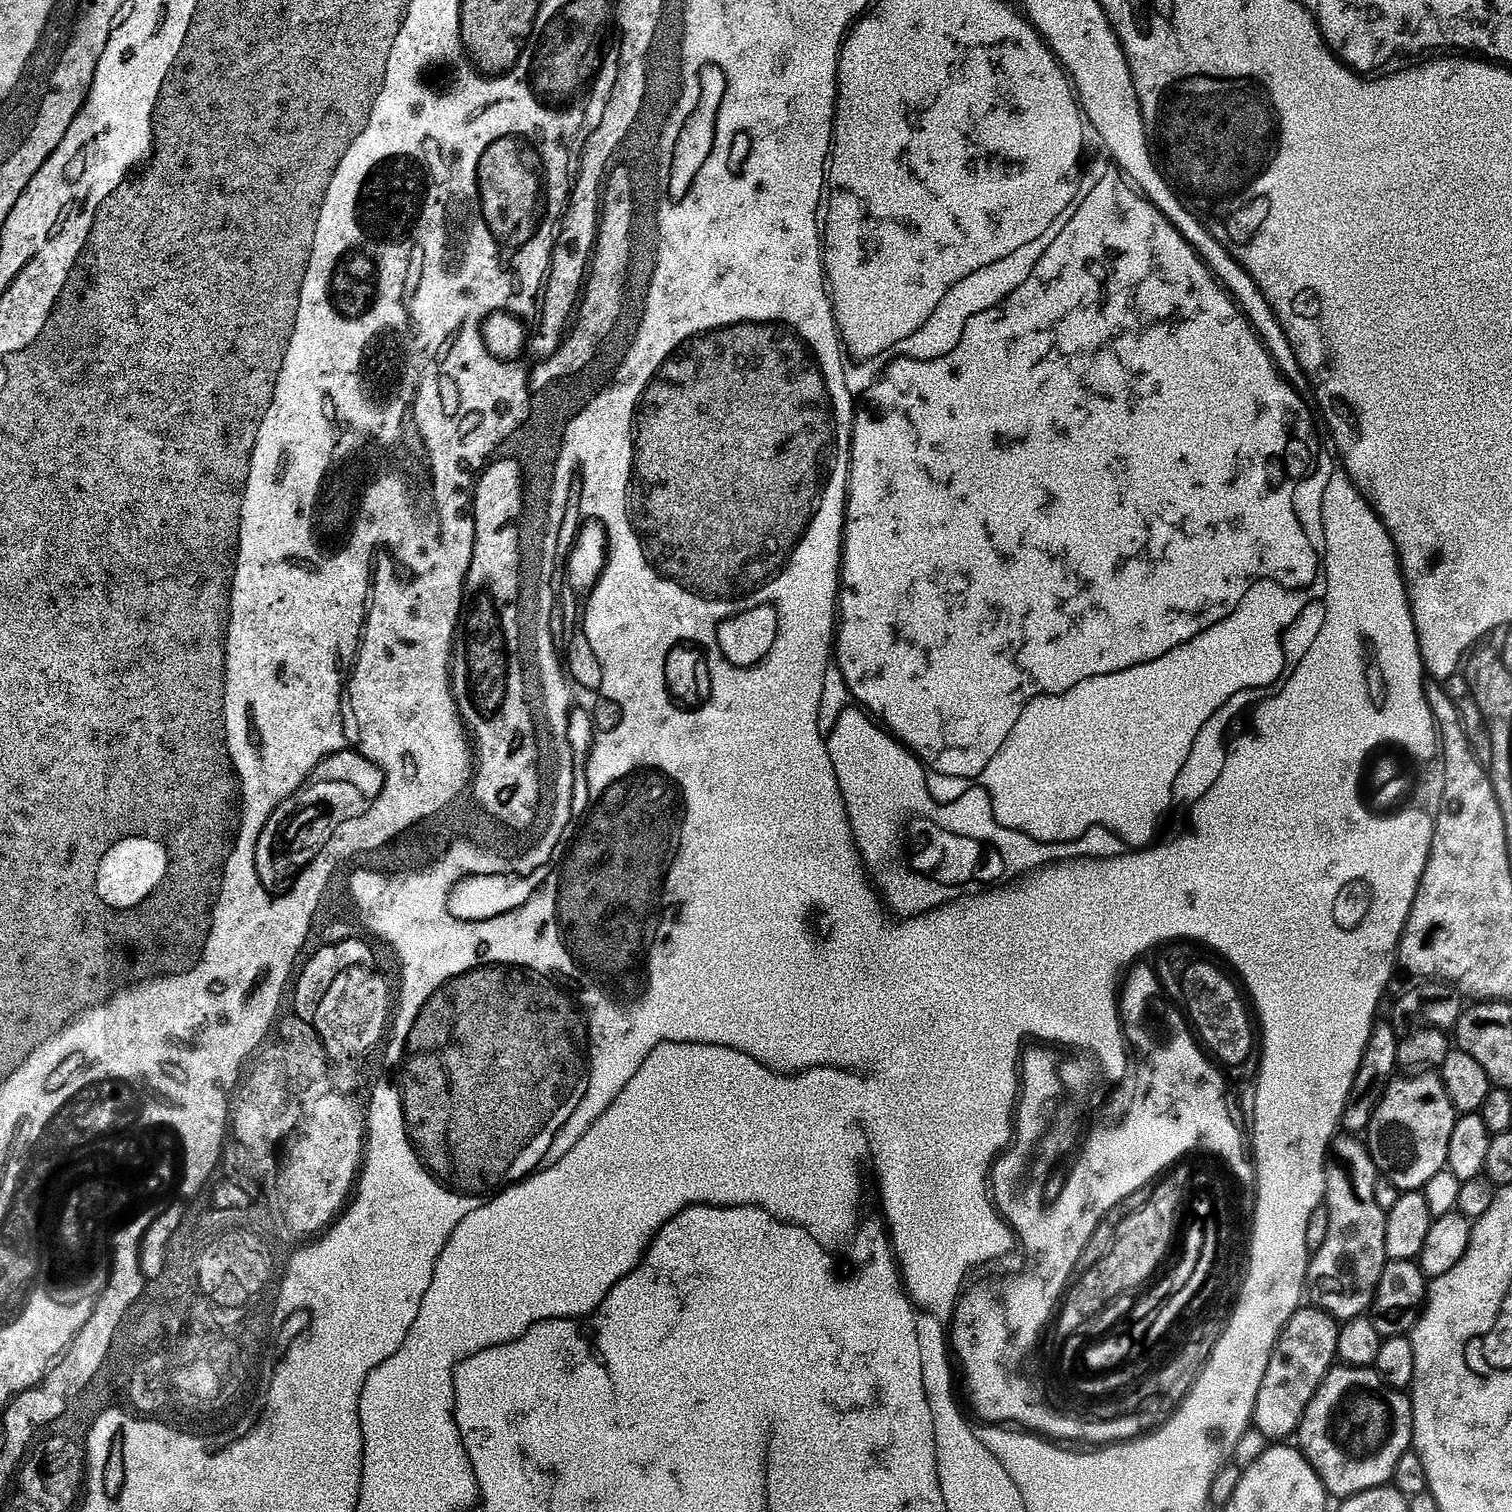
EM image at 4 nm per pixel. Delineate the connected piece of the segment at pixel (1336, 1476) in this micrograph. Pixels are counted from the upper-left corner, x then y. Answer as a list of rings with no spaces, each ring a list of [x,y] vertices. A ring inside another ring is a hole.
[[[1333,1367],[1320,1384],[1298,1429],[1299,1451],[1303,1452],[1308,1465],[1316,1471],[1329,1497],[1347,1498],[1371,1488],[1385,1487],[1391,1481],[1398,1466],[1398,1458],[1412,1448],[1412,1398],[1407,1391],[1391,1388],[1375,1367]]]

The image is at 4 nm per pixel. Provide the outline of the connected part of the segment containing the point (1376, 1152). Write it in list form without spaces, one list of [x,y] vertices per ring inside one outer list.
[[[1439,1075],[1402,1076],[1393,1079],[1385,1088],[1384,1097],[1368,1124],[1366,1143],[1368,1153],[1376,1163],[1377,1173],[1383,1179],[1388,1180],[1395,1188],[1399,1188],[1401,1193],[1419,1192],[1424,1189],[1426,1182],[1430,1182],[1430,1178],[1434,1178],[1434,1174],[1445,1171],[1450,1150],[1450,1134],[1454,1134],[1458,1113],[1450,1102],[1444,1089],[1444,1081]]]

